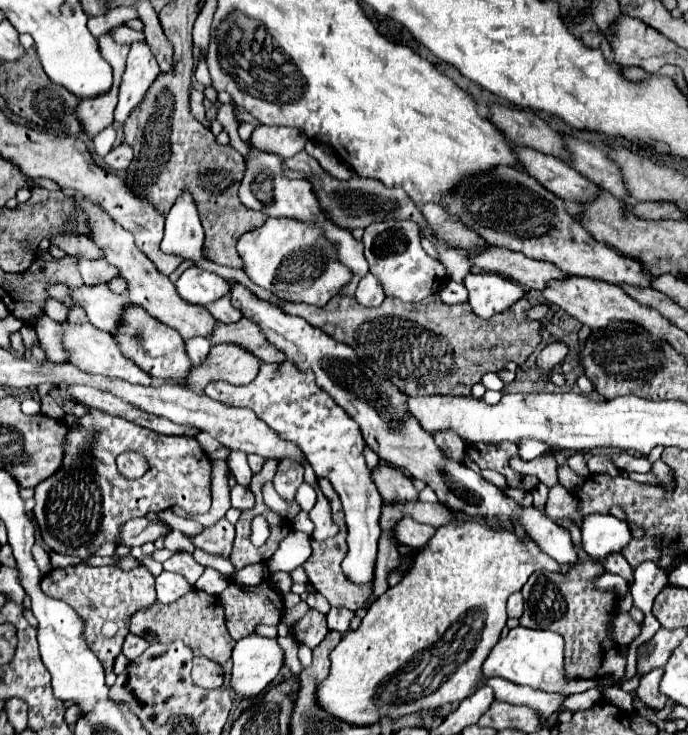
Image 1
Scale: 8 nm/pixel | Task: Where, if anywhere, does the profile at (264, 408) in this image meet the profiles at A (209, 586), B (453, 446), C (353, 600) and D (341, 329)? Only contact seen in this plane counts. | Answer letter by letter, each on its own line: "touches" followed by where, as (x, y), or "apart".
A: apart
B: apart
C: touches (343, 560)
D: apart

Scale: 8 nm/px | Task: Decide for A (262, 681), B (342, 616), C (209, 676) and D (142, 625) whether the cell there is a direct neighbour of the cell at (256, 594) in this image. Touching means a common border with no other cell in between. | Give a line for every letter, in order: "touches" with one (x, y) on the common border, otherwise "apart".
A: touches (245, 636)
B: apart
C: apart
D: touches (226, 623)

